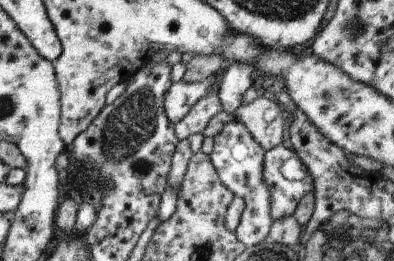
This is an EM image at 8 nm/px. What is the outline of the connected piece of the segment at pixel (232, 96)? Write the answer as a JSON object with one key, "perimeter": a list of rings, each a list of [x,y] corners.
{"perimeter":[[[232,62],[225,66],[220,84],[220,102],[226,112],[235,114],[238,110],[244,92],[252,86],[252,72],[255,70],[254,64],[244,62]]]}

